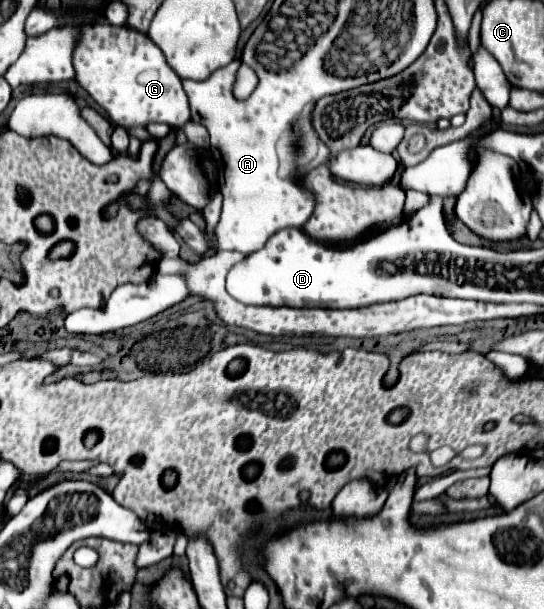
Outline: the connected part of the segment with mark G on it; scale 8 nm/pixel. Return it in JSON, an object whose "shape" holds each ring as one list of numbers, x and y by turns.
{"shape":[[96,22,84,24,80,40,74,50,74,68,80,86,100,104,100,108,106,110,108,118,116,126,130,128,130,126,146,126,150,122,164,122,170,124,172,128,182,128,190,120,188,98,184,94,180,78,166,64,160,48,142,32,128,30,122,26,102,26]]}

